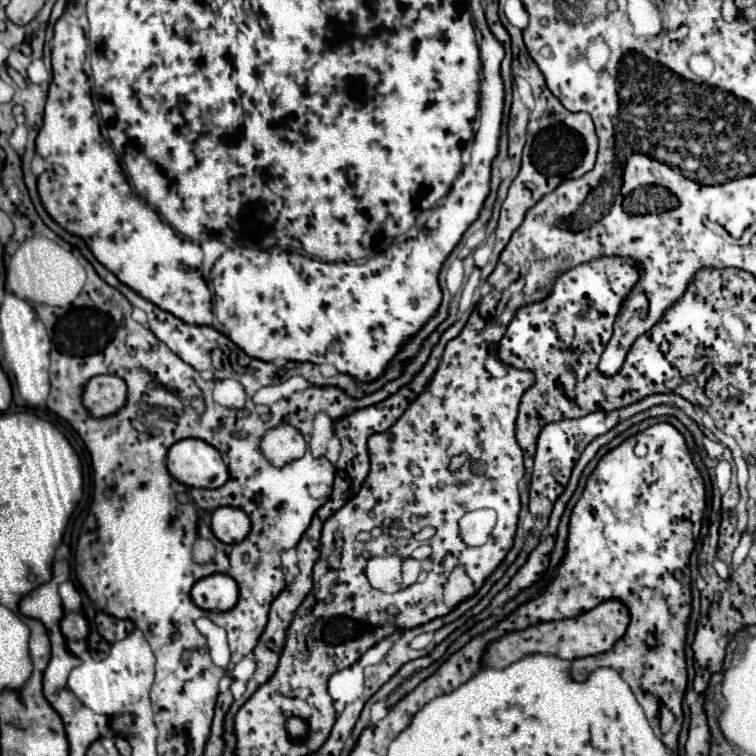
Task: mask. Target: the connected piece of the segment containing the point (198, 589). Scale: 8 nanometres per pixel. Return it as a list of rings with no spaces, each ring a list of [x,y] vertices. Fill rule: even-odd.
[[[212,574],[200,578],[192,586],[192,600],[202,610],[226,612],[238,602],[238,584],[228,574]]]

